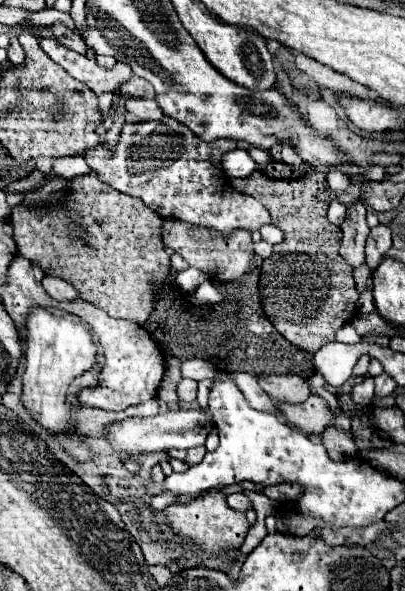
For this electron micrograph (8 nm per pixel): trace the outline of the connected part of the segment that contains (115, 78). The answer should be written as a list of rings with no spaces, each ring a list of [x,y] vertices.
[[[40,40],[38,44],[72,78],[84,82],[98,96],[100,108],[104,114],[110,110],[112,94],[118,90],[118,86],[122,86],[124,82],[128,82],[134,76],[132,68],[124,62],[116,62],[108,70],[108,68],[102,68],[94,58],[86,58],[72,50],[64,50],[56,40]]]

